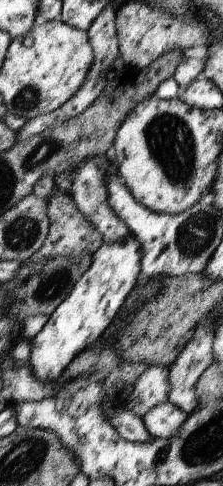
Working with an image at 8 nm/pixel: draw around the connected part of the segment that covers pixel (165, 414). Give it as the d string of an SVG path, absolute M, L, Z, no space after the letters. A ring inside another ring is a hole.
M169 401L158 404L142 417L144 427L153 438L168 439L177 435L188 420L188 415Z

